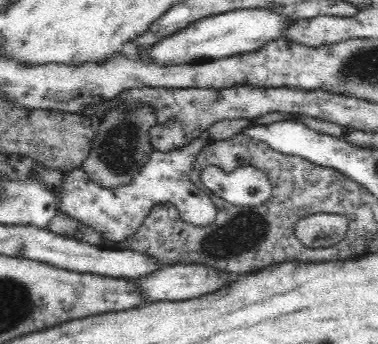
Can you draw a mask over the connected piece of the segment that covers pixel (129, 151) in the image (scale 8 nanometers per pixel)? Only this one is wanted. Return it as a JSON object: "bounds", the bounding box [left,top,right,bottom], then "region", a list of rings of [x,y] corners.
{"bounds":[80,102,156,188],"region":[[[140,102],[133,108],[126,106],[108,108],[94,125],[95,136],[91,150],[80,169],[88,178],[104,188],[115,188],[130,183],[155,151],[150,141],[150,131],[154,125],[156,108],[152,104]]]}

